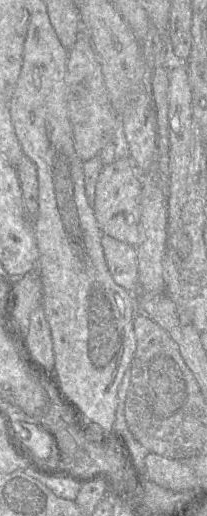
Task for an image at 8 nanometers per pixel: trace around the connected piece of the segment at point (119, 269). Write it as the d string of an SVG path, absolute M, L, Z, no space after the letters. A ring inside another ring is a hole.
M105 234L101 245L114 282L128 292L139 293L136 248Z

